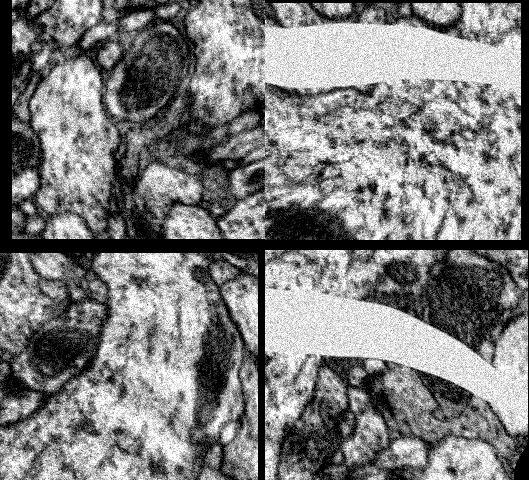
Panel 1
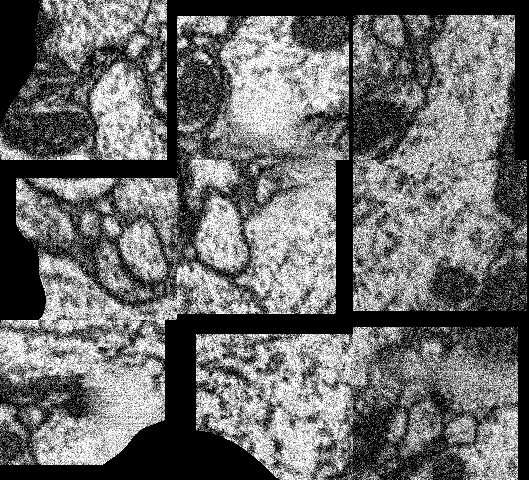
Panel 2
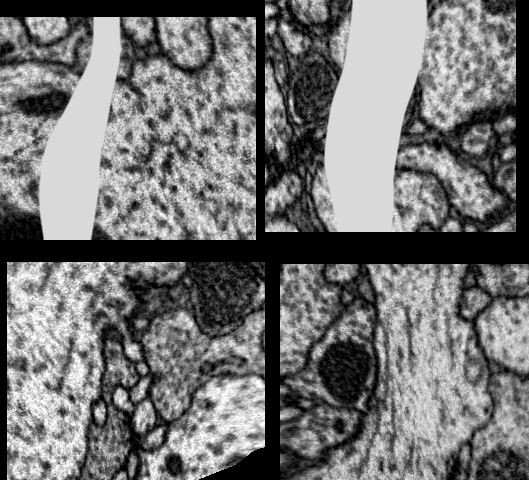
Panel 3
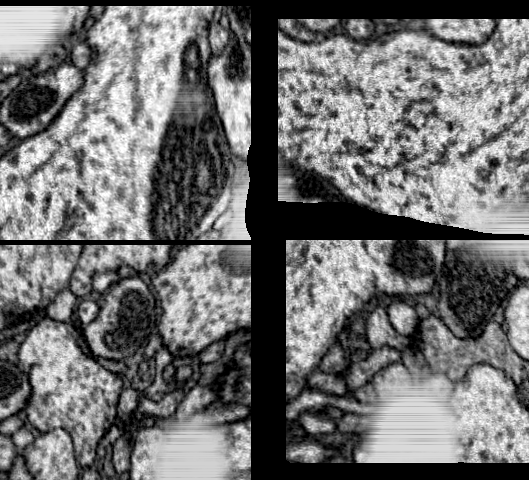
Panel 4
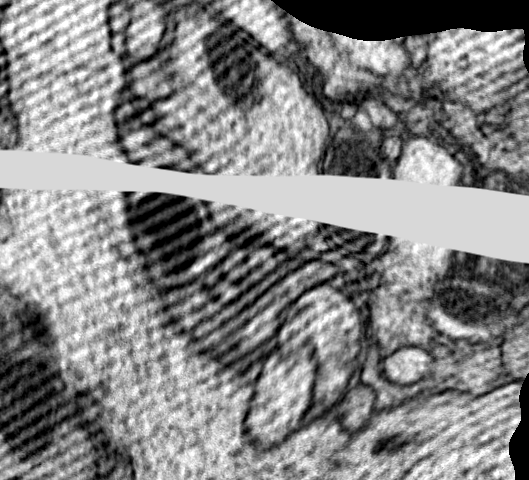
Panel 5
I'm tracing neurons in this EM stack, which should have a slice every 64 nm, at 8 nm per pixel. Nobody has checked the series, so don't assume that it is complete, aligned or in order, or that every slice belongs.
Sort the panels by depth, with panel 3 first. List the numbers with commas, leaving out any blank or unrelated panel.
3, 5, 1, 2, 4

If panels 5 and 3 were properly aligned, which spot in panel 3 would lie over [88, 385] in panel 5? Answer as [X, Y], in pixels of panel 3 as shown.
[153, 277]

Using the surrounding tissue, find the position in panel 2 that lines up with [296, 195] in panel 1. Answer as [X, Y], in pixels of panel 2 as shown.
[85, 376]

